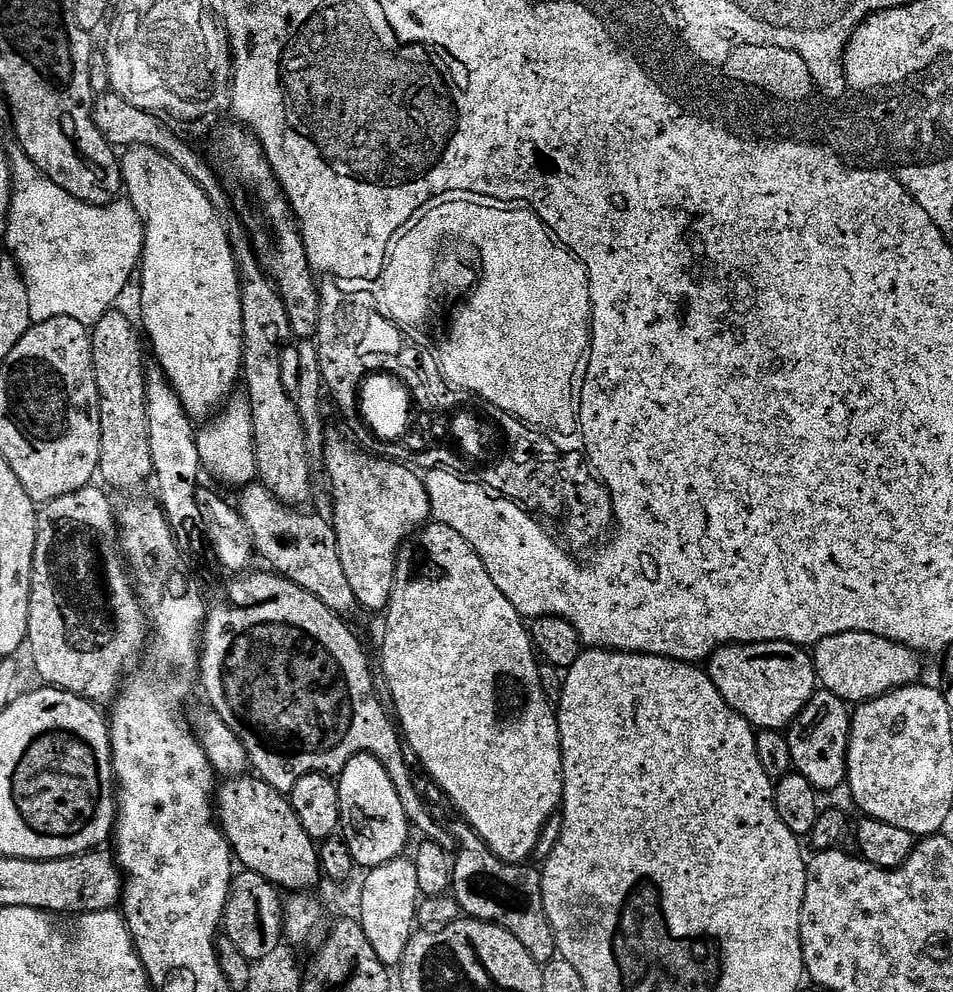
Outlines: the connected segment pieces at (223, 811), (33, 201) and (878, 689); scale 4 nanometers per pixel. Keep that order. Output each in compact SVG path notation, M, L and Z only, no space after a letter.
M245 774L237 779L229 779L218 792L218 819L224 836L234 849L237 861L244 863L243 867L250 872L262 874L281 890L312 890L316 879L321 879L320 854L317 841L308 836L303 829L299 816L289 803L285 793L271 788L266 781Z
M19 146L11 149L10 163L12 166L12 200L8 203L7 251L16 259L16 263L20 265L20 273L24 275L26 290L30 294L30 318L32 323L41 324L50 318L74 318L78 322L94 326L107 312L113 311L115 304L112 303L127 290L128 283L132 280L132 275L135 272L137 275L138 269L141 267L144 258L144 223L138 214L138 210L132 205L131 200L127 198L117 198L112 203L103 206L87 204L78 198L74 198L66 190L62 190L62 186L58 186L50 177L45 176L40 171L39 166Z
M843 632L822 638L814 645L814 663L819 687L833 692L849 706L859 706L895 688L907 688L920 676L921 653L904 644L865 632Z

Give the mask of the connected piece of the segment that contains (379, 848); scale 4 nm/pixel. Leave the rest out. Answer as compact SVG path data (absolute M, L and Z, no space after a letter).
M362 752L352 756L339 772L340 825L350 854L361 869L377 868L405 855L410 825L408 815L398 798L398 790L378 757Z

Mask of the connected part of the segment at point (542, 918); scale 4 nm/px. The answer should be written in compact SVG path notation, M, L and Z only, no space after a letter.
M463 819L450 824L453 841L460 844L460 853L454 856L451 895L456 897L461 913L473 920L496 924L504 928L543 966L557 959L554 930L546 918L542 898L541 873L528 868L527 863L511 864L498 858L484 845L482 838Z

